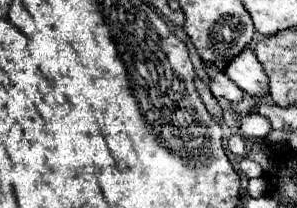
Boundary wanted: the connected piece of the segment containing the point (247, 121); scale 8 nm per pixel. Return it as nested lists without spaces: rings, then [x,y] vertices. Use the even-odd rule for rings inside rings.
[[[240,115],[240,133],[246,139],[264,139],[272,131],[270,123],[262,115]]]

